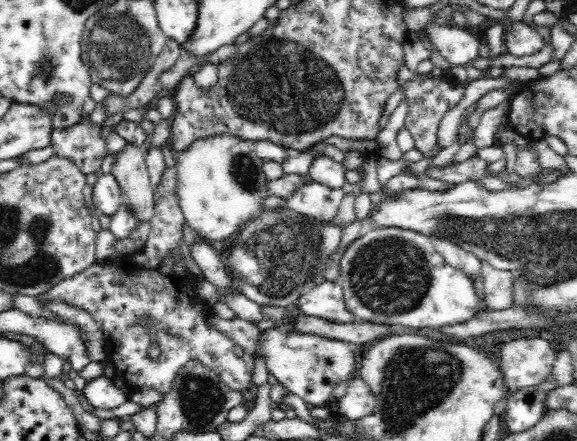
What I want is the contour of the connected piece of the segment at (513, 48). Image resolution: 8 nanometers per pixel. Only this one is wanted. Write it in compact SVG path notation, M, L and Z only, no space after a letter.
M514 20L513 24L504 30L503 41L504 51L513 56L531 56L545 46L543 37L531 25Z

